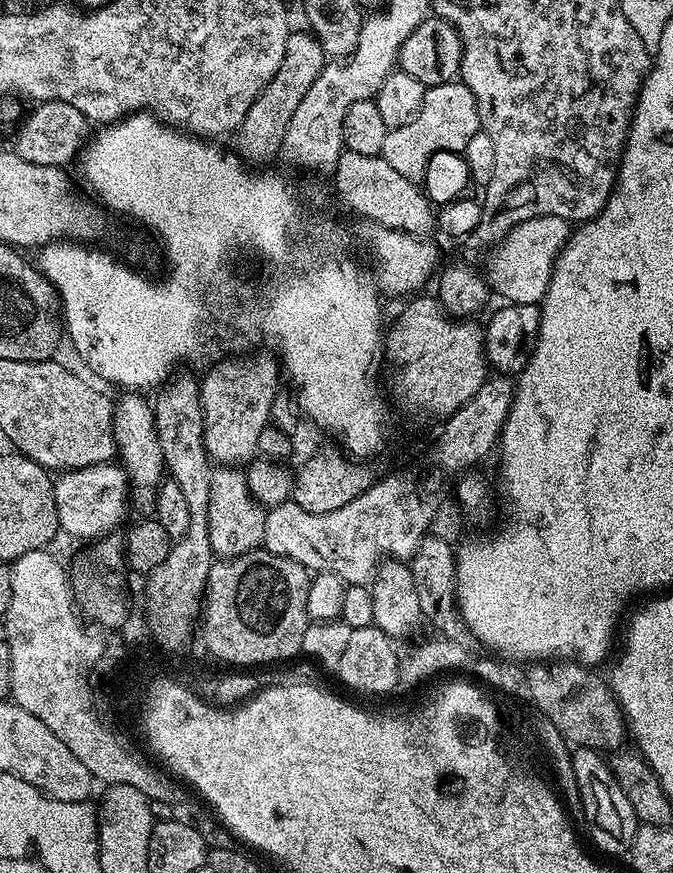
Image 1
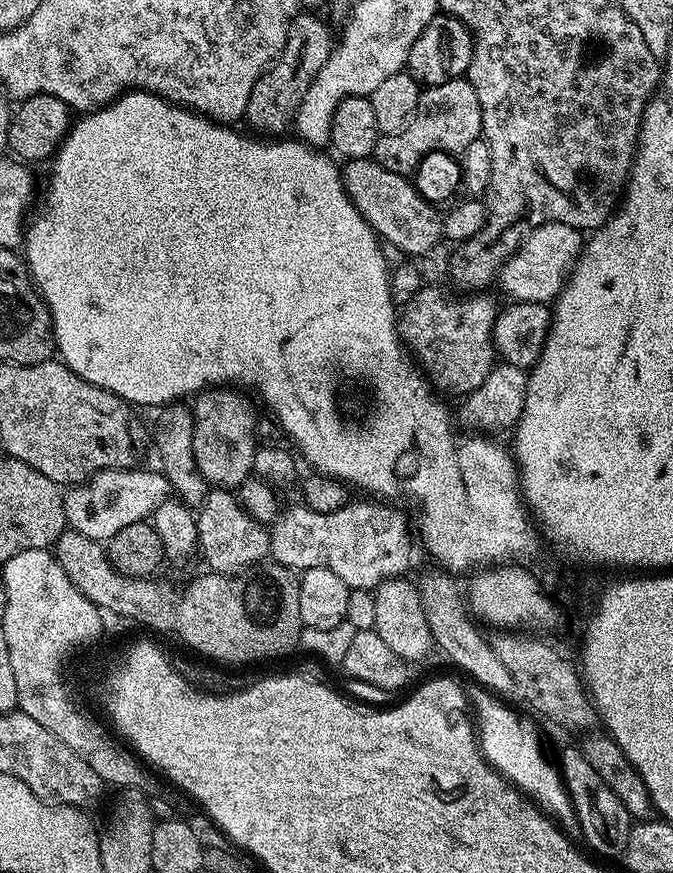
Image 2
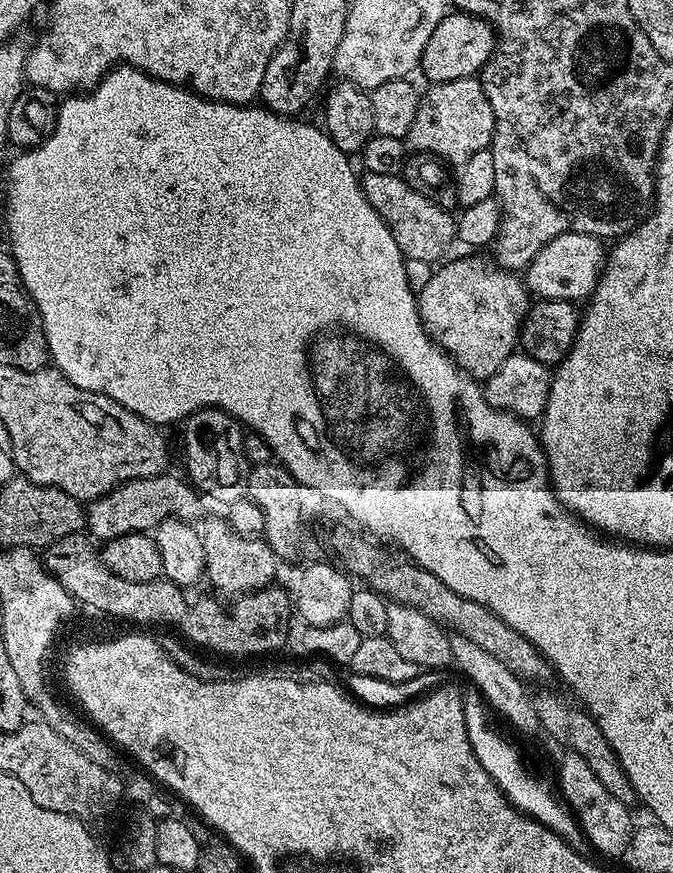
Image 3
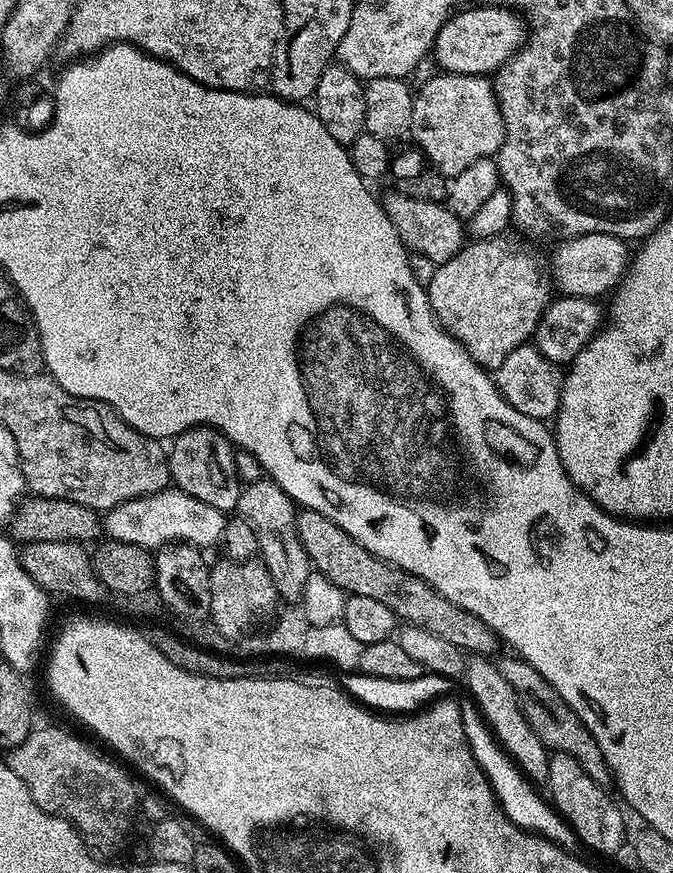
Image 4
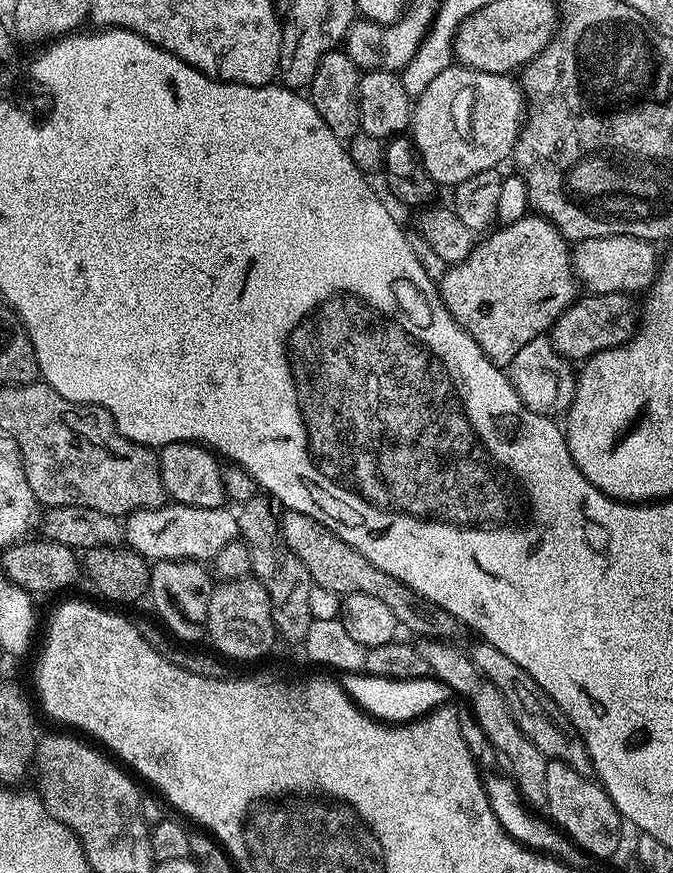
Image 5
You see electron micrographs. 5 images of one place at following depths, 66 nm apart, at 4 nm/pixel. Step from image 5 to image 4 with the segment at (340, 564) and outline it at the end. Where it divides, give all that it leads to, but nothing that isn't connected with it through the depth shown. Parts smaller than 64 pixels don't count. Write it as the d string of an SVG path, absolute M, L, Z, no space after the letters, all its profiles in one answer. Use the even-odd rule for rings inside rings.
M305 508L297 511L296 529L300 535L302 546L308 559L312 561L315 571L321 572L326 578L339 586L348 596L362 595L374 598L388 606L394 616L414 628L425 628L430 634L438 634L438 638L446 638L446 642L454 642L465 654L479 654L491 657L492 651L502 644L496 633L472 612L467 612L450 598L446 598L432 584L428 584L420 576L410 574L366 550L342 526L330 522L326 514L318 514ZM404 619L404 620L403 620Z

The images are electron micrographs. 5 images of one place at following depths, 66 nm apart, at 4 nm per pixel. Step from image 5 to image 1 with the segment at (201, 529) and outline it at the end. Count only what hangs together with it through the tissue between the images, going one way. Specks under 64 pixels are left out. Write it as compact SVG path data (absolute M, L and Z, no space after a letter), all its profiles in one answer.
M119 463L95 464L61 472L54 480L54 506L58 506L58 522L63 535L76 540L95 541L117 531L130 509L130 481Z

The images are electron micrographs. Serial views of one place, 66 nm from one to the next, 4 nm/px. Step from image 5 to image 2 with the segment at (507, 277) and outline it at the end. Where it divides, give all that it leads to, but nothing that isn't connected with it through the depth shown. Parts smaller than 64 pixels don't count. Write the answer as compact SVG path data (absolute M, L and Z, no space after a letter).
M420 287L410 298L408 304L403 305L402 315L399 317L400 338L414 353L415 359L422 365L431 383L437 389L449 388L452 392L467 394L478 390L482 382L486 382L486 374L496 367L498 353L496 343L492 340L492 333L496 329L498 307L488 294L460 294L443 292L440 288Z

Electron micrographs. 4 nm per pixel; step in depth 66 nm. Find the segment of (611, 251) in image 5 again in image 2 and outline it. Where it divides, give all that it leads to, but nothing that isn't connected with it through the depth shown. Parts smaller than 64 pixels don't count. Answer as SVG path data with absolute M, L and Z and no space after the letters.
M550 222L533 228L520 249L500 267L498 284L512 296L513 301L551 305L567 284L585 243L581 229L566 226L562 222Z

